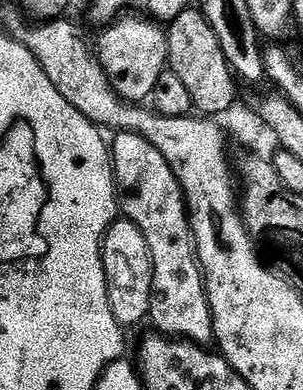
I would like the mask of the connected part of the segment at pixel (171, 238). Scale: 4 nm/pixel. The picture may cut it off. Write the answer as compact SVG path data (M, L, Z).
M128 131L116 134L110 144L111 162L115 169L115 182L120 192L119 206L125 219L137 225L149 245L151 264L153 265L153 295L157 300L151 304L149 323L154 330L168 337L185 339L188 343L211 345L215 343L215 318L211 316L211 303L207 299L207 280L203 277L203 267L195 250L195 234L191 231L191 216L187 213L187 200L183 187L177 181L169 161L145 137Z

